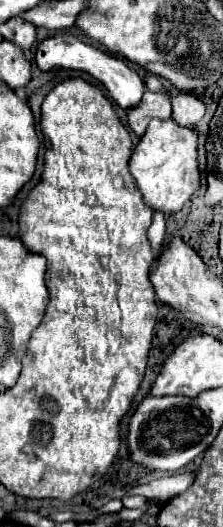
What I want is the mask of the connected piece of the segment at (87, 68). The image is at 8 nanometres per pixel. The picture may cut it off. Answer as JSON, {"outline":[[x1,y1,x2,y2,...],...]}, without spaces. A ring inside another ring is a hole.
{"outline":[[57,34,57,36,49,36,49,38,41,40,37,44,33,62,43,72,47,72,51,68,65,68,65,70,79,70,79,72,91,74,95,80,99,80,107,88,111,100,123,110,133,108,145,92,145,84,143,84,141,76,137,76,137,72,133,72,123,60,113,58,113,56,105,54,103,50,99,50,95,46,89,46,89,44,85,44,83,40,79,40,77,36,71,36,71,34]]}

